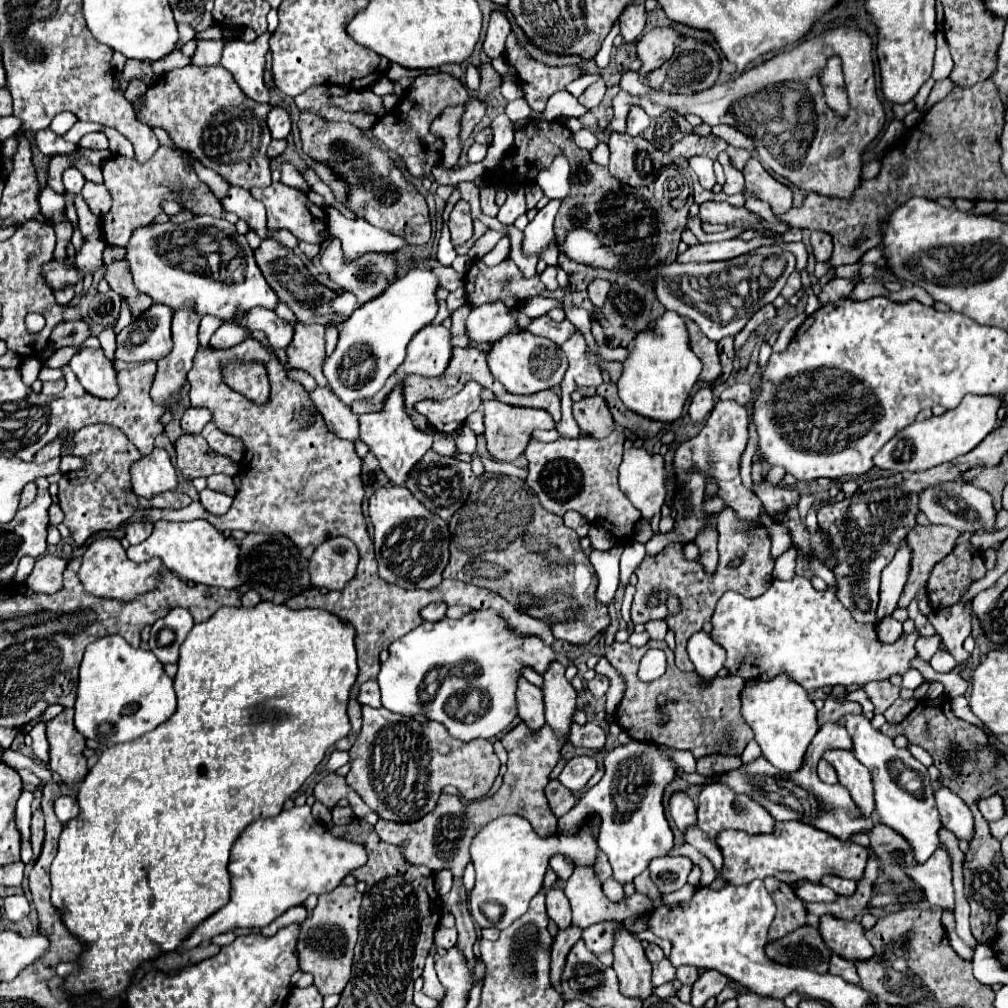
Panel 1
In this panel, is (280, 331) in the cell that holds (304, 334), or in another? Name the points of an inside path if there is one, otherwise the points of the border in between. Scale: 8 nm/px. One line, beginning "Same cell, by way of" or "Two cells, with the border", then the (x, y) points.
Two cells, with the border (286, 349), (287, 346), (291, 343), (291, 340), (293, 339), (294, 327)

